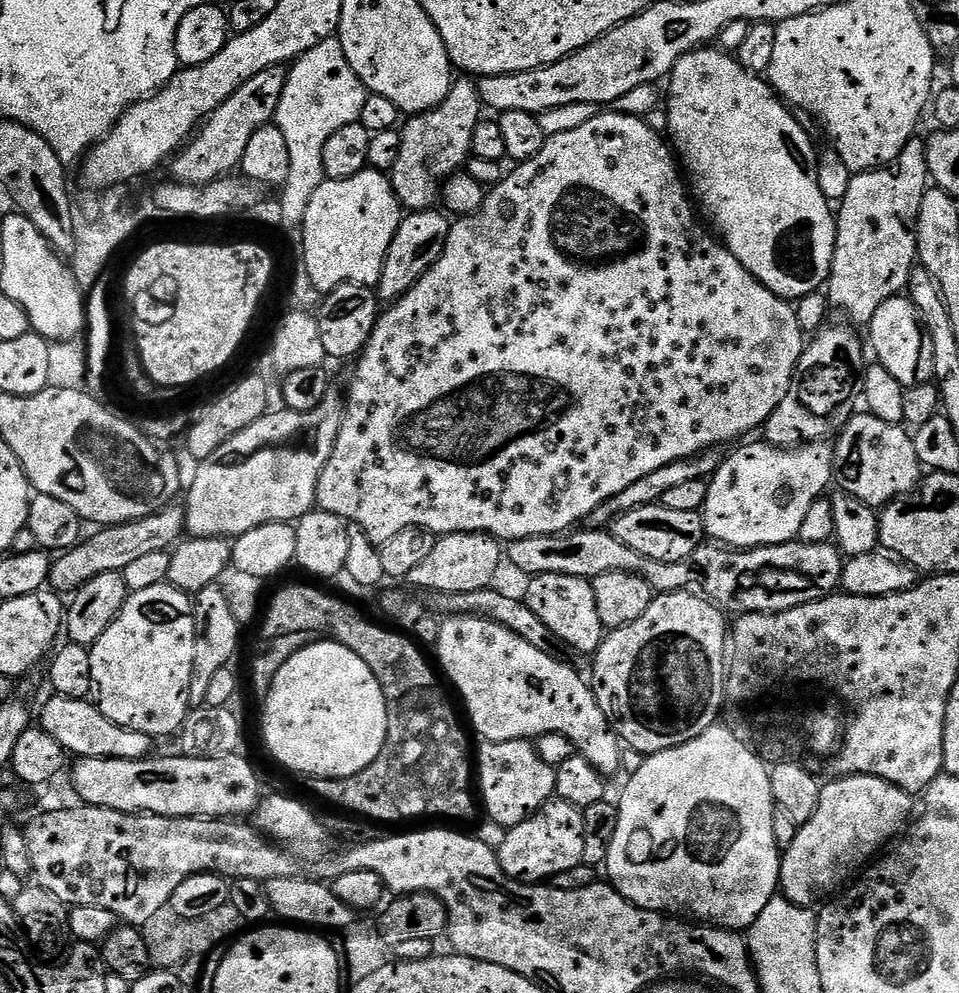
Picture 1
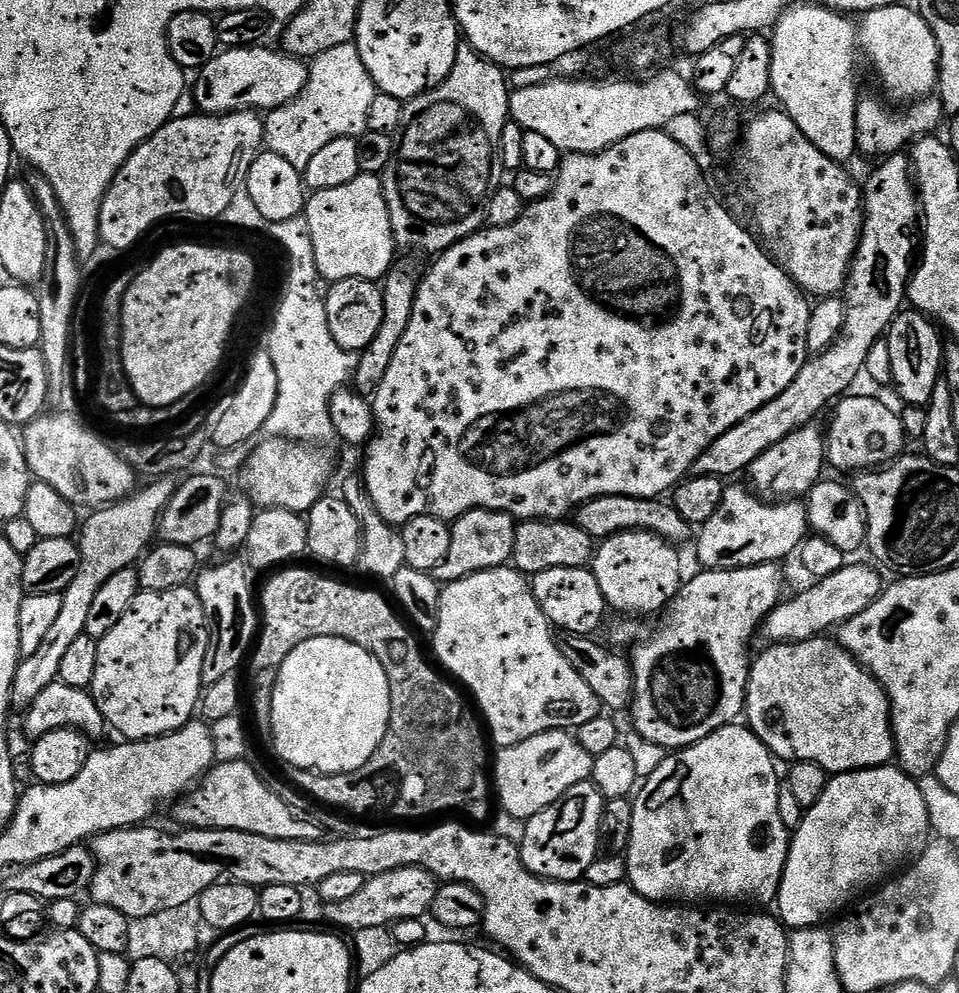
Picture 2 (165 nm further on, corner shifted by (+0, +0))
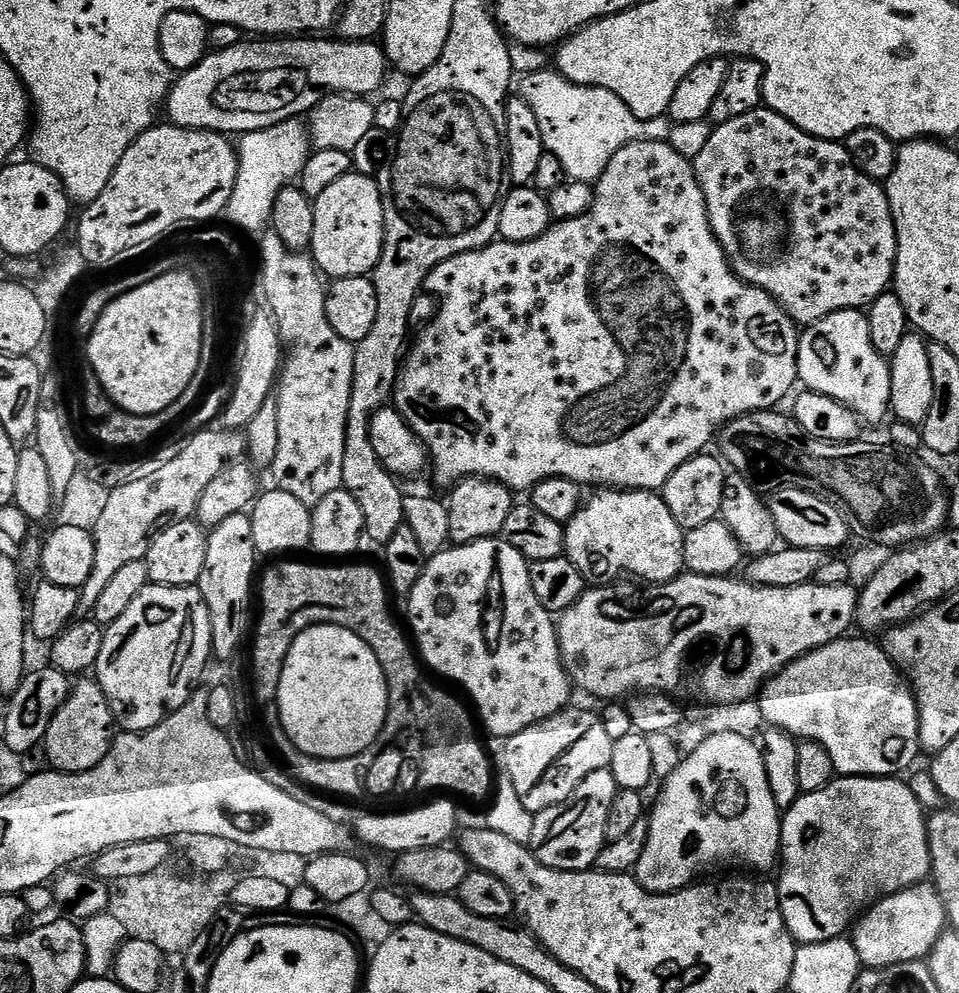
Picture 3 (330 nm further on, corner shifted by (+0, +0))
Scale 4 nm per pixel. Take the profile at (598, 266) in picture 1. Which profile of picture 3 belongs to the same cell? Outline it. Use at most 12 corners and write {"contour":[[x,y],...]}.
{"contour":[[693,161],[428,275],[440,484],[659,493],[797,387]]}

